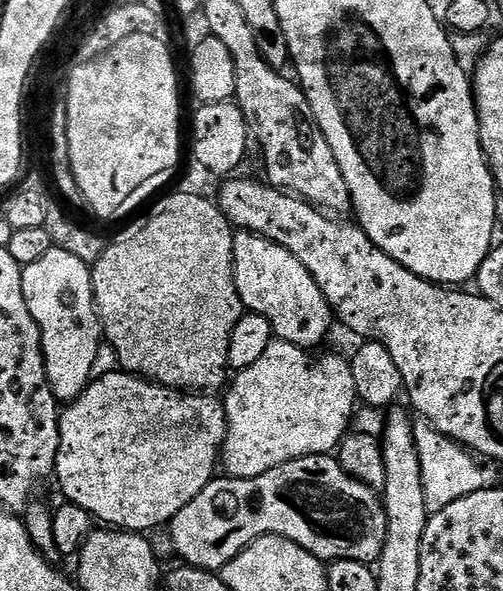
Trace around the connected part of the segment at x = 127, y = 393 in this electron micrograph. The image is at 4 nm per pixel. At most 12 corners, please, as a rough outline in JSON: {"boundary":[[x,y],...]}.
{"boundary":[[120,369],[59,415],[54,481],[119,532],[216,477],[227,407]]}

